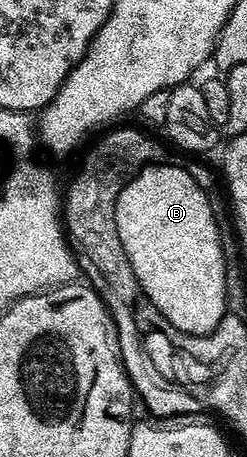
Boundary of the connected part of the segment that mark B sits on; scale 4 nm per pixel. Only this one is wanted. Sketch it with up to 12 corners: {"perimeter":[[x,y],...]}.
{"perimeter":[[153,163],[118,193],[137,288],[181,335],[226,314],[208,192]]}

